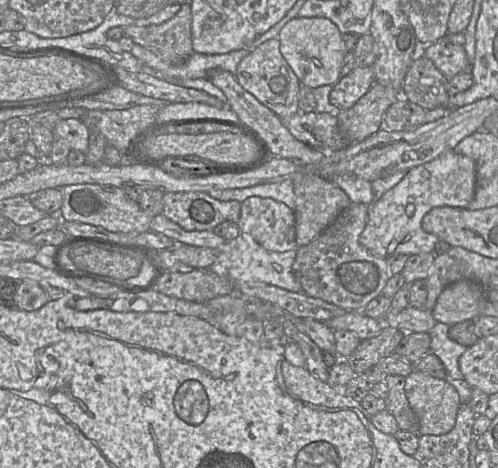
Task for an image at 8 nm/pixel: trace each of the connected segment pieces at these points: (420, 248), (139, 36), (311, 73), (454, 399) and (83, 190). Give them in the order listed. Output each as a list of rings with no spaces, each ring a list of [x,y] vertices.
[[[449,150],[425,164],[411,168],[393,188],[368,205],[367,223],[359,242],[371,254],[388,259],[397,255],[432,253],[439,238],[422,228],[424,216],[433,208],[467,208],[476,189],[474,161]]]
[[[185,3],[171,19],[161,24],[123,27],[124,36],[149,49],[168,64],[178,65],[194,53],[191,21],[191,6]]]
[[[297,16],[283,26],[278,39],[282,56],[301,84],[313,89],[323,85],[334,85],[340,79],[347,49],[341,32],[331,20]]]
[[[415,369],[405,379],[405,394],[419,422],[419,436],[450,432],[454,428],[461,402],[449,380],[434,378]]]
[[[75,184],[59,188],[63,203],[59,211],[62,221],[75,221],[99,226],[110,232],[144,233],[150,230],[153,216],[143,211],[120,187],[99,184]]]

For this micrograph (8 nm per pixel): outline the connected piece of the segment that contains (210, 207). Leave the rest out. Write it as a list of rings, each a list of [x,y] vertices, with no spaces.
[[[165,192],[163,214],[186,231],[213,231],[224,221],[238,223],[241,203],[235,200],[220,201],[202,192]]]

